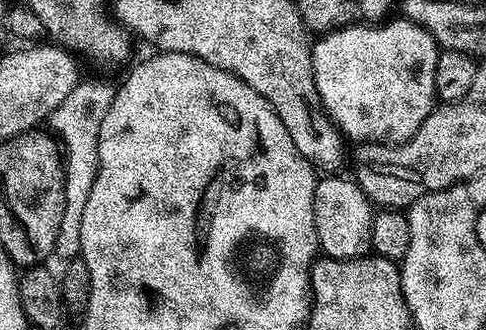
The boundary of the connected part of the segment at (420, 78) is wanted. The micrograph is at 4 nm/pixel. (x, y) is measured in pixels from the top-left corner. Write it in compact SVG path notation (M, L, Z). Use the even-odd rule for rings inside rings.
M405 19L397 20L355 23L347 25L345 29L335 29L319 36L322 38L315 40L310 50L314 86L322 100L323 110L338 126L338 132L349 140L351 137L354 143L401 145L416 135L420 123L424 123L424 119L428 119L436 107L434 80L440 46L434 42L432 35L428 35L428 31L424 31L424 27Z

